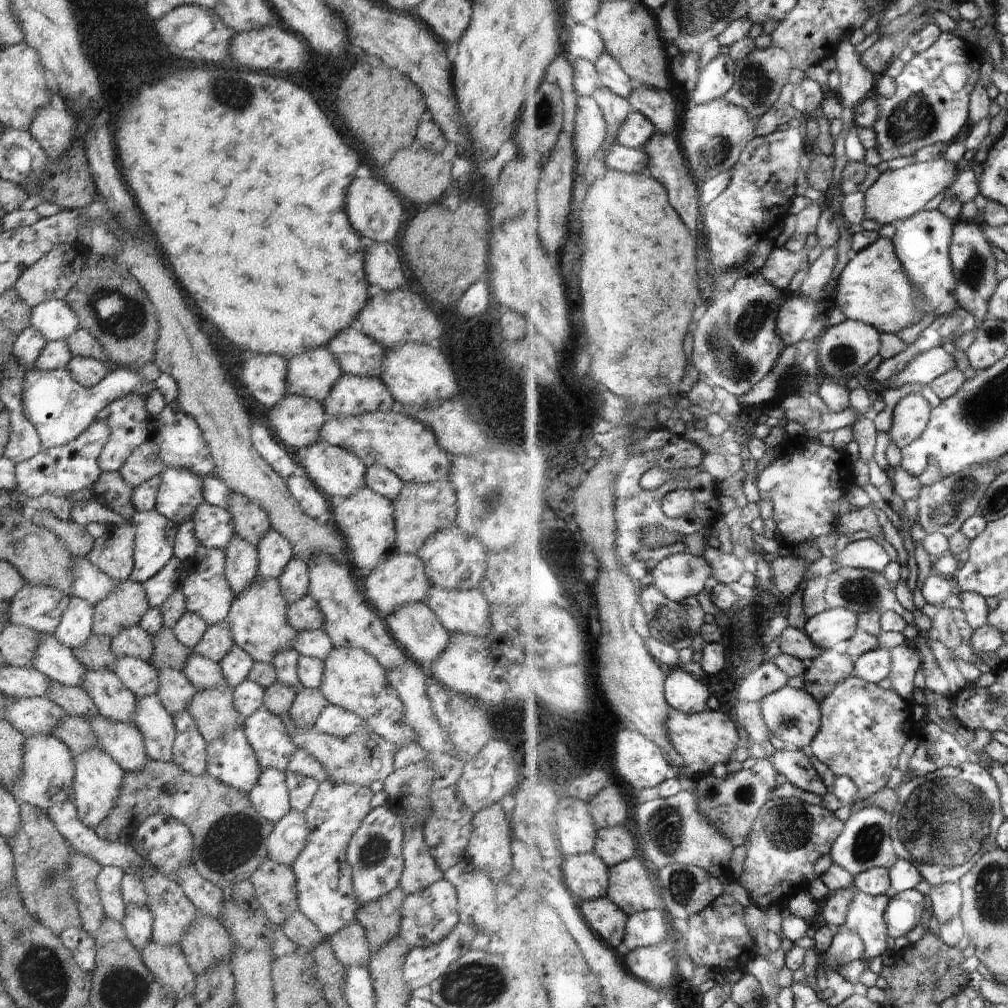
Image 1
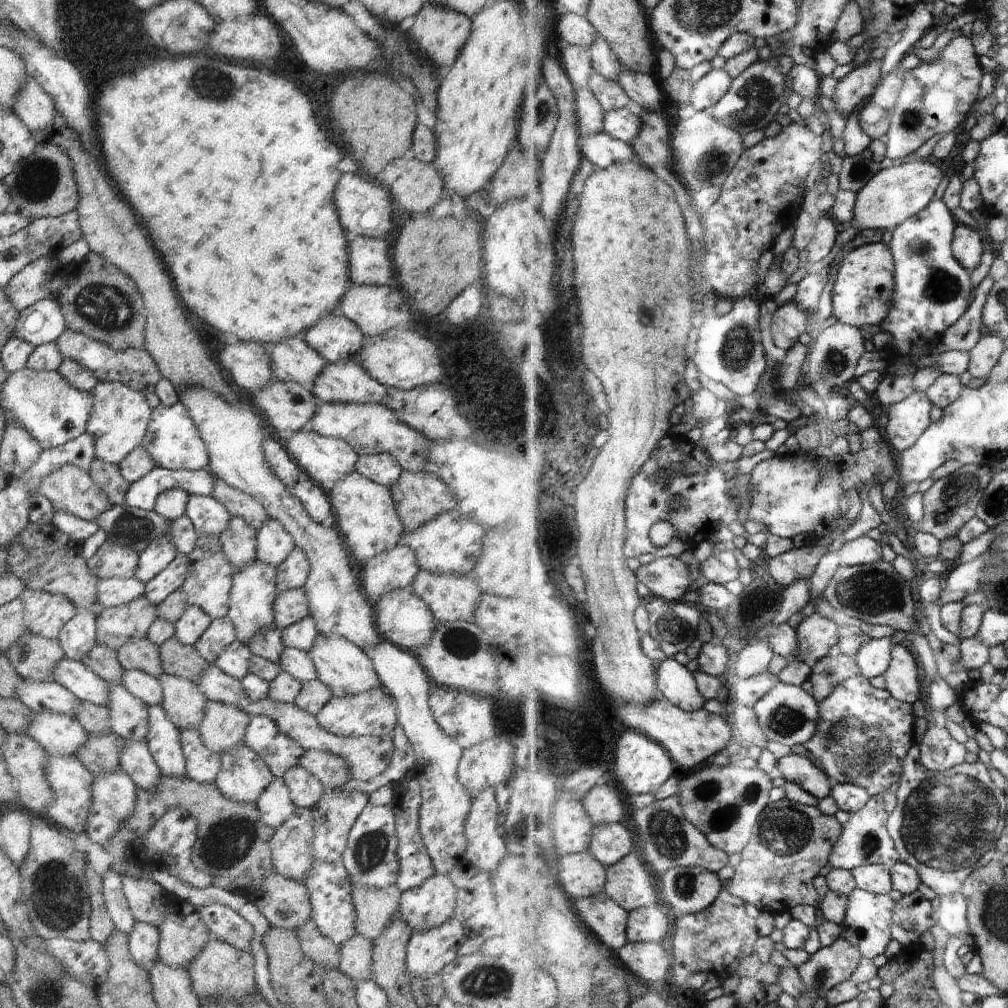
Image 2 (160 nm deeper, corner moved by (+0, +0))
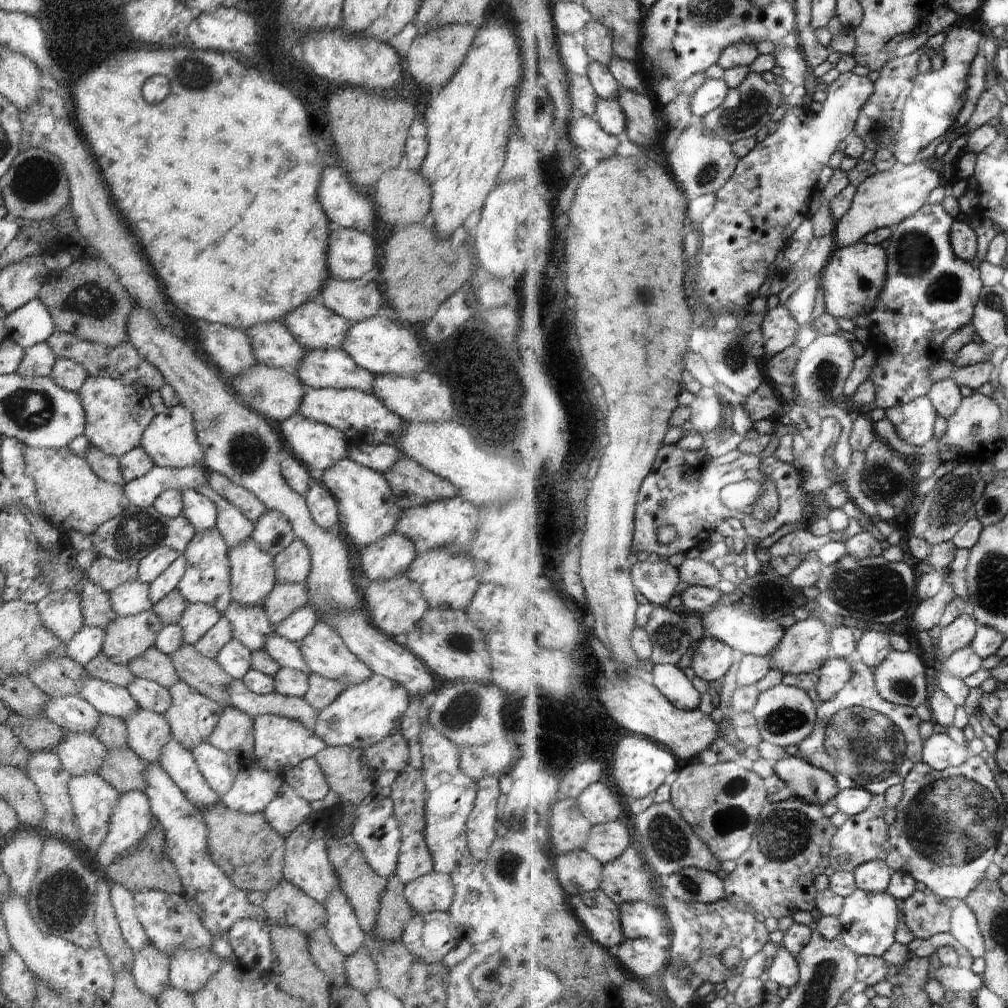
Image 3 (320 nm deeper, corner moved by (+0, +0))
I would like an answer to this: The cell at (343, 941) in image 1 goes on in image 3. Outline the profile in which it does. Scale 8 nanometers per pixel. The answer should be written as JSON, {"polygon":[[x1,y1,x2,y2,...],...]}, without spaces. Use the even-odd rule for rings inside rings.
{"polygon":[[366,944,362,945,358,952,345,957,345,973,348,986,360,991,364,996,380,988,377,966]]}

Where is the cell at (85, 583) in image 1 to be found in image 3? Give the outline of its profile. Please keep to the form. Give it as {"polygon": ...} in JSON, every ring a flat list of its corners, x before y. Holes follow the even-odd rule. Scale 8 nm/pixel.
{"polygon":[[138,580,117,586,109,593,109,599,112,608,120,617,137,615,153,608,149,584]]}

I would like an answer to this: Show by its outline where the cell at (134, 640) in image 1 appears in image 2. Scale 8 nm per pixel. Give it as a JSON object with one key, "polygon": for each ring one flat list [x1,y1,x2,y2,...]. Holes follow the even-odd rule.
{"polygon":[[150,639,124,643,116,651,117,659,124,670,139,670,158,678,163,673,159,646]]}

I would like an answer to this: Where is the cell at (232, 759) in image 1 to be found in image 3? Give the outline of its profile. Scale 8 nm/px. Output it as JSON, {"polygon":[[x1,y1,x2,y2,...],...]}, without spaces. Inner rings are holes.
{"polygon":[[243,766,236,775,232,788,221,797,221,802,230,810,242,814,260,814,276,798,283,777,275,772]]}

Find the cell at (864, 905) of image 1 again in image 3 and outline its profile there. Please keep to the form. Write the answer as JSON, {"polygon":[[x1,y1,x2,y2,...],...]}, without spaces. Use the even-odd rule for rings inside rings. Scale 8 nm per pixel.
{"polygon":[[860,888,856,890,846,900,846,910,840,916,840,920,844,924,841,940,852,948,856,954,884,957,897,943,901,909,898,901,889,892,873,893]]}

